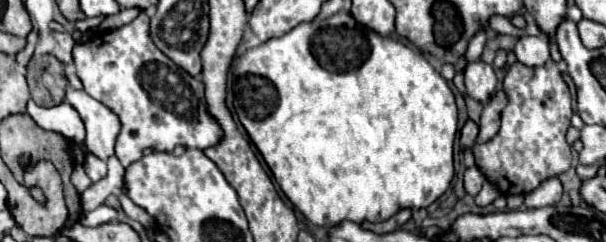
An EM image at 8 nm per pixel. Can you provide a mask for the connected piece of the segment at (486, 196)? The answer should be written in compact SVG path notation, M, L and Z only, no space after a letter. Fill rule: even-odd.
M485 182L483 188L481 188L481 192L475 196L475 204L477 204L477 206L489 206L497 196L499 196L497 188L495 188L493 184Z

